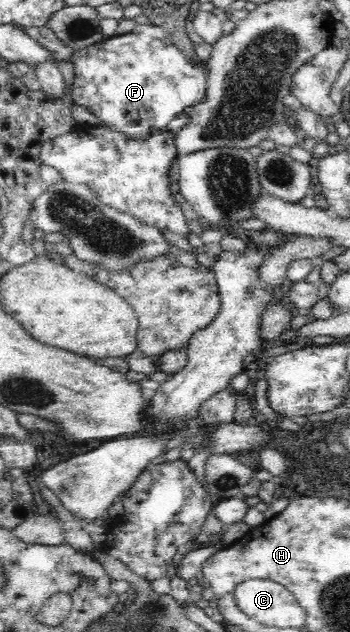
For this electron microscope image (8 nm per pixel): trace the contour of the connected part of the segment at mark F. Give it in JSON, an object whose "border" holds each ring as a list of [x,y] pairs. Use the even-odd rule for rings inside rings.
{"border":[[[137,24],[135,28],[127,34],[115,34],[111,37],[105,38],[103,41],[99,41],[97,44],[77,49],[73,54],[73,72],[74,80],[71,86],[71,96],[79,106],[85,106],[88,108],[91,114],[95,114],[99,118],[101,124],[107,125],[112,130],[122,133],[129,139],[145,139],[147,135],[155,134],[159,130],[167,128],[167,124],[177,118],[177,114],[183,112],[187,106],[195,106],[199,104],[206,97],[206,67],[201,63],[199,59],[195,61],[188,60],[185,54],[183,54],[179,48],[177,48],[173,42],[171,42],[169,33],[162,27],[151,24]]]}

